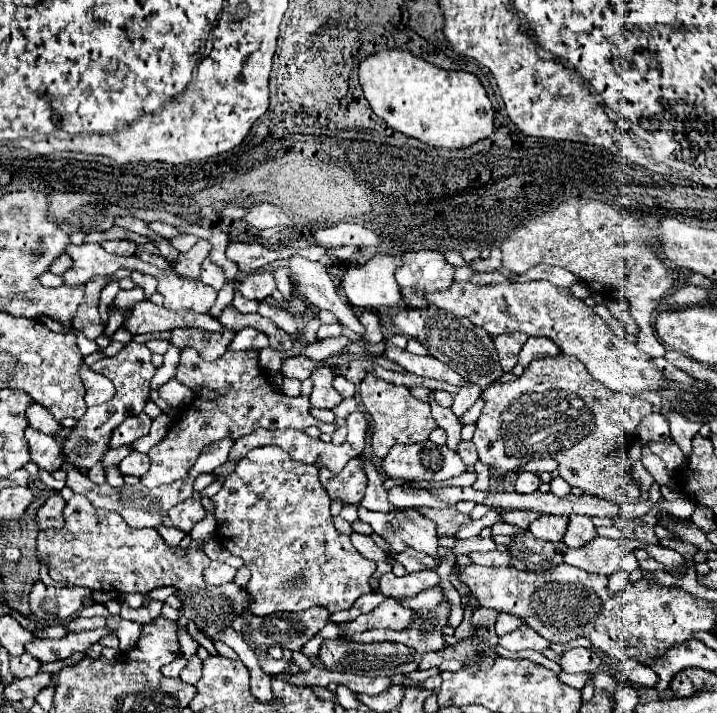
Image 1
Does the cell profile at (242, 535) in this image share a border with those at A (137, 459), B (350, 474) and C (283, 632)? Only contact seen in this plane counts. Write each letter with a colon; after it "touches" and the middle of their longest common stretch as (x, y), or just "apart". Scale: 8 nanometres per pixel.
A: apart
B: touches (322, 485)
C: touches (291, 611)

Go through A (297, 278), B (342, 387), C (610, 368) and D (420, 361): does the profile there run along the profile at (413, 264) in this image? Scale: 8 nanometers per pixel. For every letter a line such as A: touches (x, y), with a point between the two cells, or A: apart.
A: apart
B: apart
C: touches (435, 290)
D: apart

